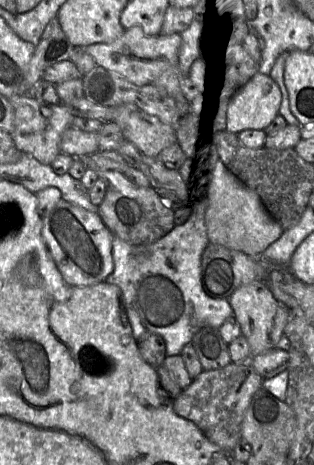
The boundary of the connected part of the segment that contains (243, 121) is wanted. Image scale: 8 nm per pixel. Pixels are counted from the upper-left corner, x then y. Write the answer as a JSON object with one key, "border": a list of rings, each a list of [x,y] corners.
{"border":[[[259,71],[241,88],[232,100],[228,111],[228,131],[236,134],[241,144],[250,149],[264,146],[267,134],[264,129],[279,114],[282,95],[277,83]]]}

